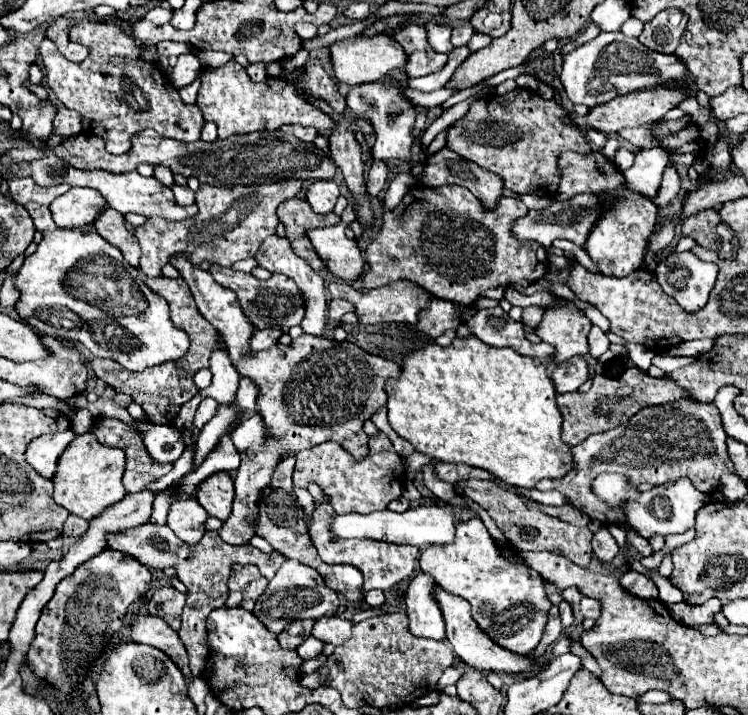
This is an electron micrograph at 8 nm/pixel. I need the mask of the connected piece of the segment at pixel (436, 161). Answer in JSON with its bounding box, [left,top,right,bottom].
[424,149,504,211]

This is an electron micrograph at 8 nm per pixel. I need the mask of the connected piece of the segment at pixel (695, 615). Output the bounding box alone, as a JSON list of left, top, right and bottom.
[668,598,721,627]

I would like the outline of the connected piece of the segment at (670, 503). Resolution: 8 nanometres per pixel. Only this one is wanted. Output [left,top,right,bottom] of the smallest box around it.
[592,473,708,539]

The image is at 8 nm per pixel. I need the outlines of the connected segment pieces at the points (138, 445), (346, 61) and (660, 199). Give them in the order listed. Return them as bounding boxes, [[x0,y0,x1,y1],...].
[[90,417,170,493],[332,33,406,87],[654,167,680,207]]

